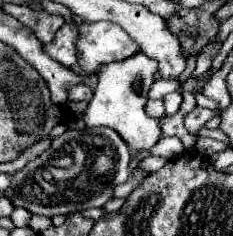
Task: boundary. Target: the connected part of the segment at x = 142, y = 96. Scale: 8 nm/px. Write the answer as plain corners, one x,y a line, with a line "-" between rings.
132,55
124,61
104,63
98,71
98,85
94,99
88,103
84,113
86,127
110,127
122,135
122,139
134,151
148,151
162,135
162,119
150,117
146,113
148,91
158,73
158,61
148,55

